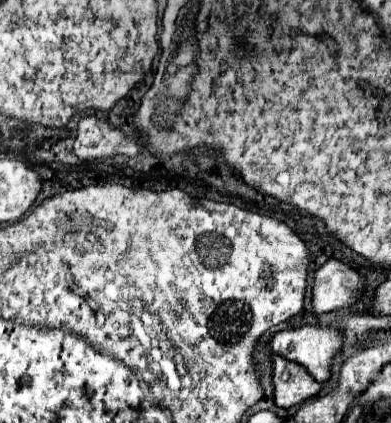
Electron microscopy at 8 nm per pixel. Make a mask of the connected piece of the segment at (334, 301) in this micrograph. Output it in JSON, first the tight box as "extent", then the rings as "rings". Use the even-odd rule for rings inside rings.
{"extent":[313,259,363,315],"rings":[[[329,259],[315,271],[313,279],[313,315],[329,313],[345,305],[353,305],[363,289],[363,277],[337,259]]]}

